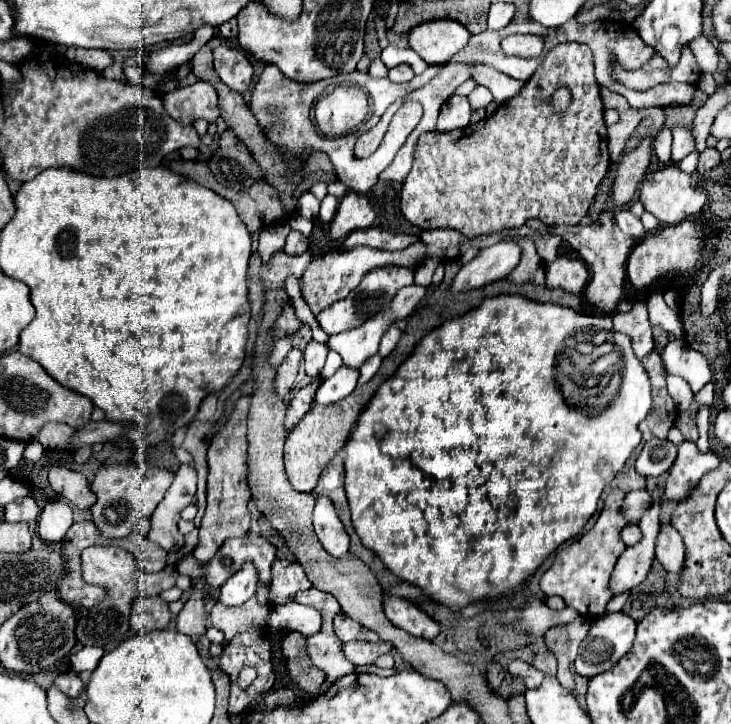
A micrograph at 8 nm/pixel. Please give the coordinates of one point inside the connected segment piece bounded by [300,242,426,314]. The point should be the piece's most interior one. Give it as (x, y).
(332, 276)

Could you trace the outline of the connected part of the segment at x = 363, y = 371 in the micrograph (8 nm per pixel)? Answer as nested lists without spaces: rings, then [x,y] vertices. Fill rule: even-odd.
[[[376,353],[366,360],[366,362],[359,369],[360,378],[358,379],[357,387],[364,385],[372,379],[372,377],[377,373],[382,359],[382,356],[379,353]],[[375,361],[379,361],[379,364]]]

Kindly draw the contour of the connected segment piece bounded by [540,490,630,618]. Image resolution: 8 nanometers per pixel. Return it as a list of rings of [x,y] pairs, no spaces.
[[[610,490],[610,494],[606,496],[604,508],[600,510],[600,516],[598,516],[598,522],[594,524],[594,528],[584,532],[568,548],[560,550],[554,556],[552,566],[544,572],[544,576],[540,580],[540,588],[542,588],[542,592],[546,596],[560,596],[560,598],[564,598],[566,606],[576,608],[586,618],[602,616],[604,610],[606,610],[606,604],[614,596],[612,590],[610,590],[612,570],[614,570],[616,560],[620,558],[620,554],[626,550],[626,544],[622,542],[620,532],[622,532],[624,526],[630,524],[620,514],[620,510],[624,506],[624,498],[626,498],[624,490]]]

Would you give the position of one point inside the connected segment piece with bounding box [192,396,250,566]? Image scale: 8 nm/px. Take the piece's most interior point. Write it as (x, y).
(227, 516)

